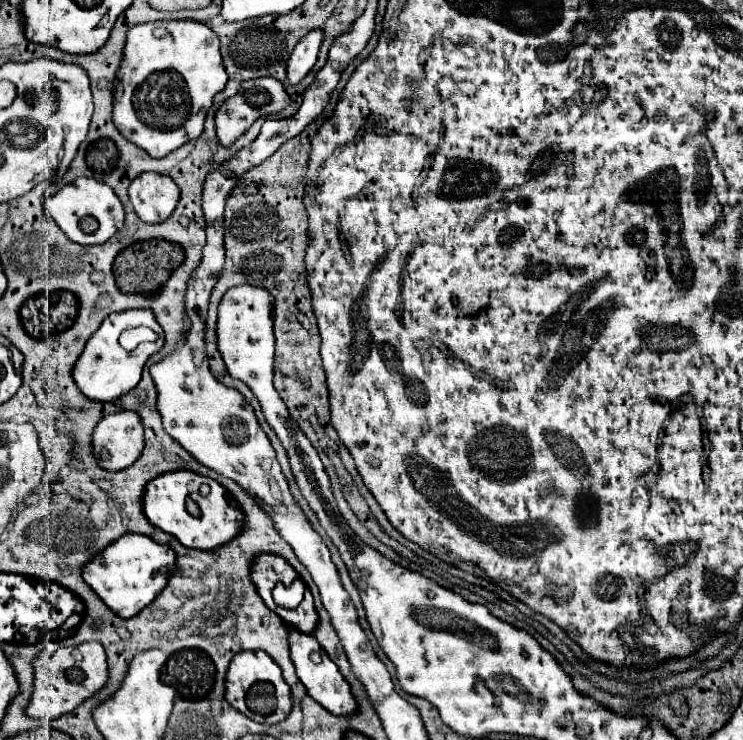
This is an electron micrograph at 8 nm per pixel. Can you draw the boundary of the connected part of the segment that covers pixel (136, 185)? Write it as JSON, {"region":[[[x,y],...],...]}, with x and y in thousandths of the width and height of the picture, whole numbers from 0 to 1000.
{"region":[[[190,234],[174,250],[174,269],[195,301],[217,301],[236,285],[241,253],[227,236]]]}

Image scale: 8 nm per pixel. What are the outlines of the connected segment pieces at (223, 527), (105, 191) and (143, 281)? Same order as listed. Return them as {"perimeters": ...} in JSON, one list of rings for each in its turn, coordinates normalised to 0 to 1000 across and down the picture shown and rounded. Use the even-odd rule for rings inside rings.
{"perimeters":[[[[254,636],[219,639],[206,650],[201,650],[192,669],[192,691],[209,712],[236,723],[246,736],[260,742],[273,742],[273,745],[284,745],[314,731],[324,720],[324,704],[330,704],[322,680],[311,672],[311,666],[300,655],[295,655],[289,647],[254,639]],[[271,655],[281,658],[279,669],[271,669],[268,664]],[[252,674],[260,674],[271,685],[268,699],[252,693],[252,682],[249,682]]],[[[104,242],[69,264],[61,274],[63,291],[85,309],[85,315],[106,331],[136,331],[147,326],[168,301],[168,285],[160,266],[131,242]]],[[[198,323],[182,326],[168,334],[152,353],[152,374],[157,388],[171,399],[195,399],[219,388],[219,382],[230,374],[230,369],[249,353],[249,336],[238,328],[227,328],[222,323]]]]}

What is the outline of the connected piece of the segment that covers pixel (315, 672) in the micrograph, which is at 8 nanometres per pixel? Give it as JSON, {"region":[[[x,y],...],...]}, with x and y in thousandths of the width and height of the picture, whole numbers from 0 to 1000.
{"region":[[[392,850],[389,866],[392,866],[392,891],[397,896],[400,915],[413,928],[413,936],[427,950],[432,950],[443,964],[448,964],[454,969],[475,969],[475,966],[480,966],[483,964],[480,945],[472,936],[472,928],[467,923],[467,918],[456,909],[456,901],[443,891],[443,885],[429,874],[429,869],[424,866],[424,861]]]}

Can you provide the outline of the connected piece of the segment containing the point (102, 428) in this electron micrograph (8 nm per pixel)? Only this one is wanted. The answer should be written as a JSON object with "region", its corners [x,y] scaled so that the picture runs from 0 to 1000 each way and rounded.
{"region":[[[160,555],[139,564],[125,582],[125,612],[147,636],[163,636],[195,607],[195,580],[190,564],[179,555]]]}

